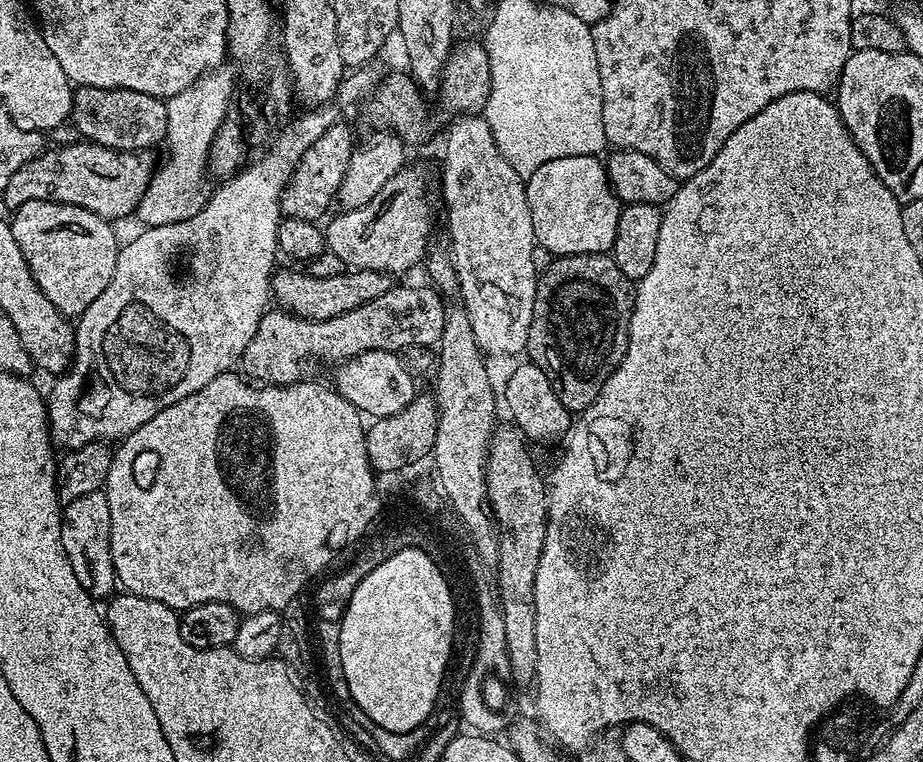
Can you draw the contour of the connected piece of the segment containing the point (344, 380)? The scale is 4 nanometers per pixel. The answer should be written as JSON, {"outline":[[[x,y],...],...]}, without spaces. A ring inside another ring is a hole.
{"outline":[[[370,350],[337,363],[335,368],[336,391],[368,418],[398,414],[400,410],[406,410],[406,406],[410,406],[410,402],[418,395],[417,381],[406,372],[401,357],[394,352]]]}

